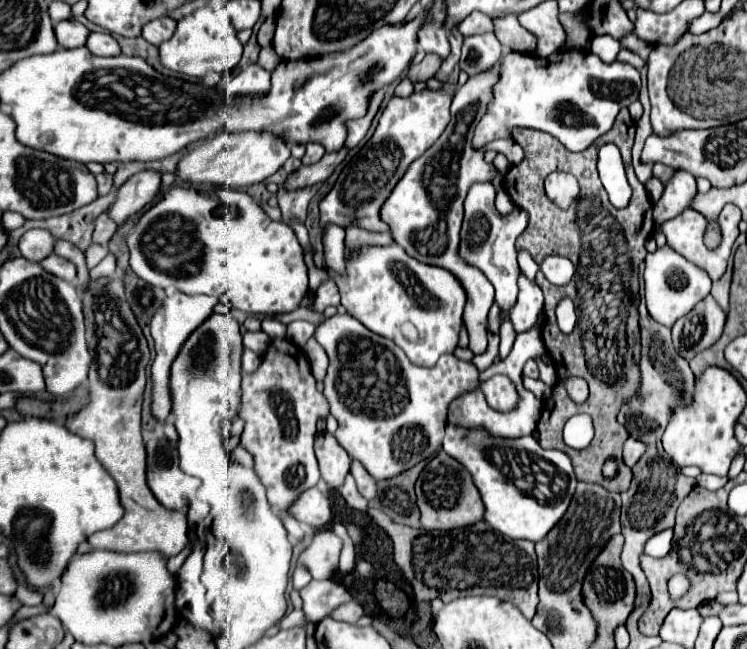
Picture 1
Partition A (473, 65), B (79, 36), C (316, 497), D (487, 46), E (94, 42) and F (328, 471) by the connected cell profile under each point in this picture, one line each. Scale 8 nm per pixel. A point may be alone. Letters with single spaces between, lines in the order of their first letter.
A D
B
C
E
F

